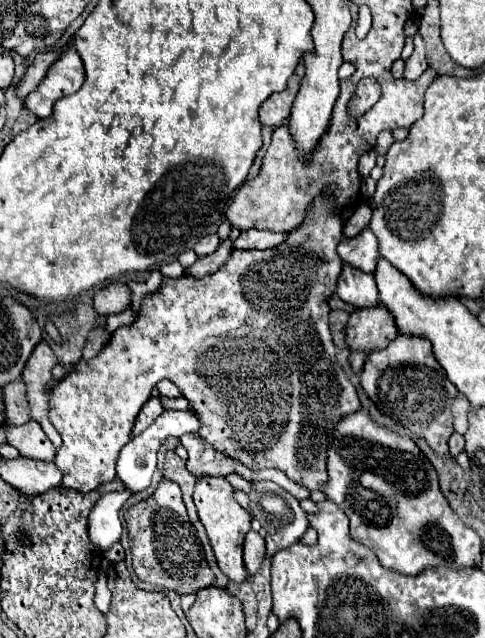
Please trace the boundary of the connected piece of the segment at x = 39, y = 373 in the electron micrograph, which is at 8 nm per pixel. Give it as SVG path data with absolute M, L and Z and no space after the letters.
M43 340L37 344L33 354L29 356L25 370L23 370L23 380L27 384L27 398L31 406L31 416L33 420L41 422L41 427L51 440L56 449L62 445L61 437L47 418L47 402L51 394L51 368L57 364L57 358L49 344Z

